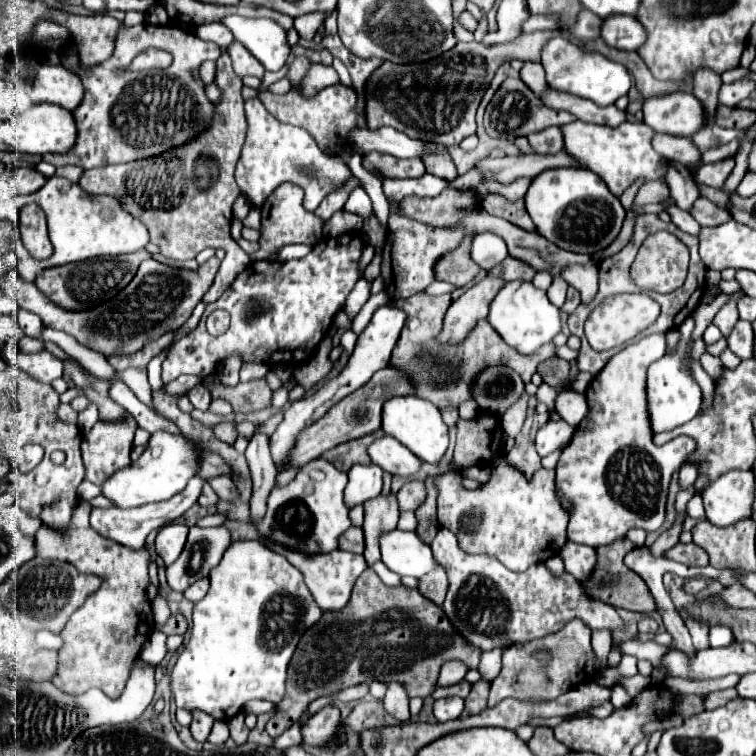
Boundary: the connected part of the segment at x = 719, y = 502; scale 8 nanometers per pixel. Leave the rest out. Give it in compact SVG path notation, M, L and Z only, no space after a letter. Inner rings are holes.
M733 470L703 490L707 520L715 526L729 526L751 516L755 474L751 470Z

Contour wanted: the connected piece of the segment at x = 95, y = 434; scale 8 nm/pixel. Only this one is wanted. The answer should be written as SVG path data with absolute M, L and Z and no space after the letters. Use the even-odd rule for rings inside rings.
M125 416L115 424L97 422L89 434L83 436L81 452L85 462L85 478L93 484L103 484L119 468L131 464L129 452L133 446L137 424L135 418Z

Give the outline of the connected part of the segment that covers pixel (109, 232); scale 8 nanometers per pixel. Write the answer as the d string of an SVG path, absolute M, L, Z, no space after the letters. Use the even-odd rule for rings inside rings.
M51 176L41 190L25 196L25 200L29 204L37 204L45 212L49 238L55 248L49 260L33 260L23 246L15 246L15 252L19 258L17 270L19 270L19 276L27 282L35 282L39 272L47 268L89 260L95 256L131 254L131 252L143 250L149 244L149 232L145 224L133 218L129 212L125 212L115 198L111 196L91 198L79 184L71 183L66 178Z

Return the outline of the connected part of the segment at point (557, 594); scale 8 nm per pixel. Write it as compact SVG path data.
M439 528L431 542L431 550L437 564L441 564L449 576L449 592L443 602L443 610L457 632L481 650L513 646L559 632L575 618L583 620L591 630L615 632L625 628L625 620L615 608L587 598L579 580L567 572L553 576L543 562L533 564L527 572L511 572L493 556L463 552L455 534L447 528Z

